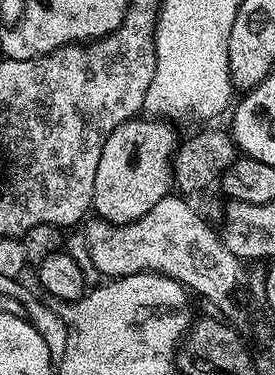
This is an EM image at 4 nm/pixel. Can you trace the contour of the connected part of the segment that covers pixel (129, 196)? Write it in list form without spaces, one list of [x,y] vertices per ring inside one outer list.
[[[133,118],[119,124],[110,138],[106,138],[106,146],[102,146],[102,158],[98,158],[98,174],[94,174],[92,208],[99,219],[107,220],[109,224],[132,224],[173,191],[172,158],[178,147],[178,139],[164,125],[167,123],[156,118],[144,119]]]

